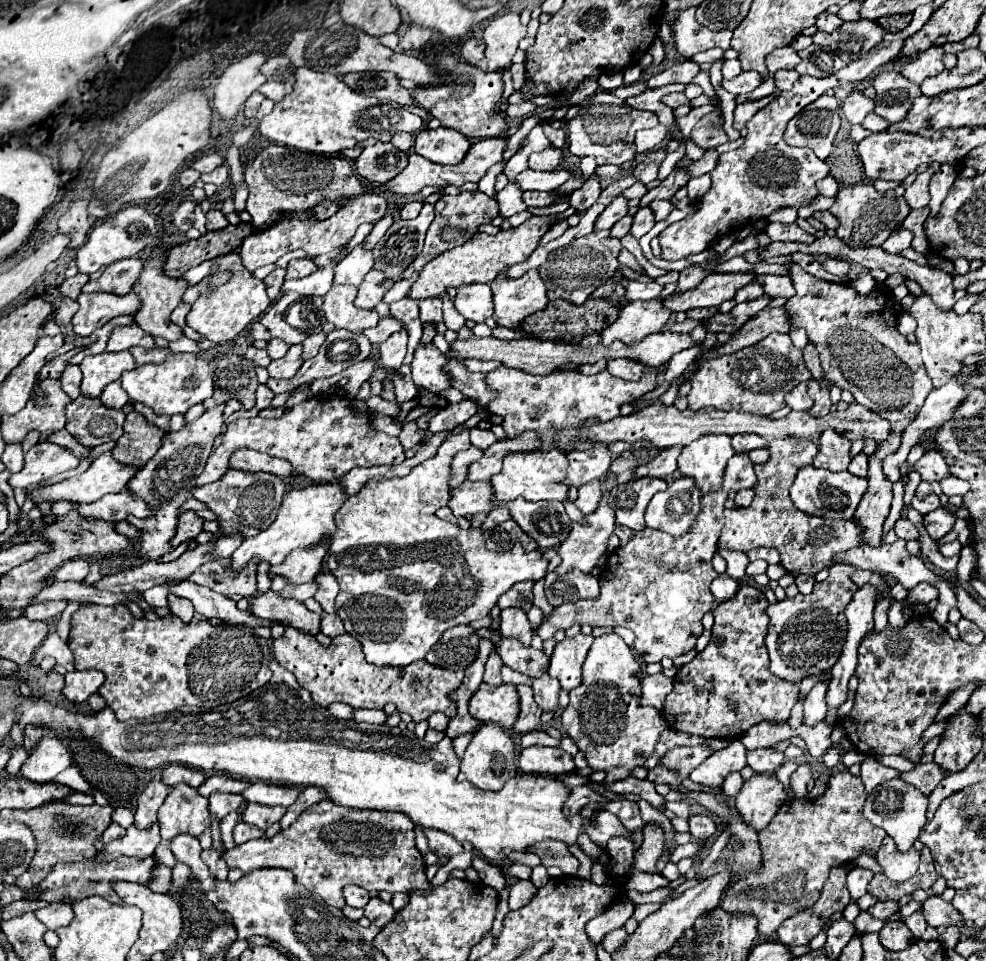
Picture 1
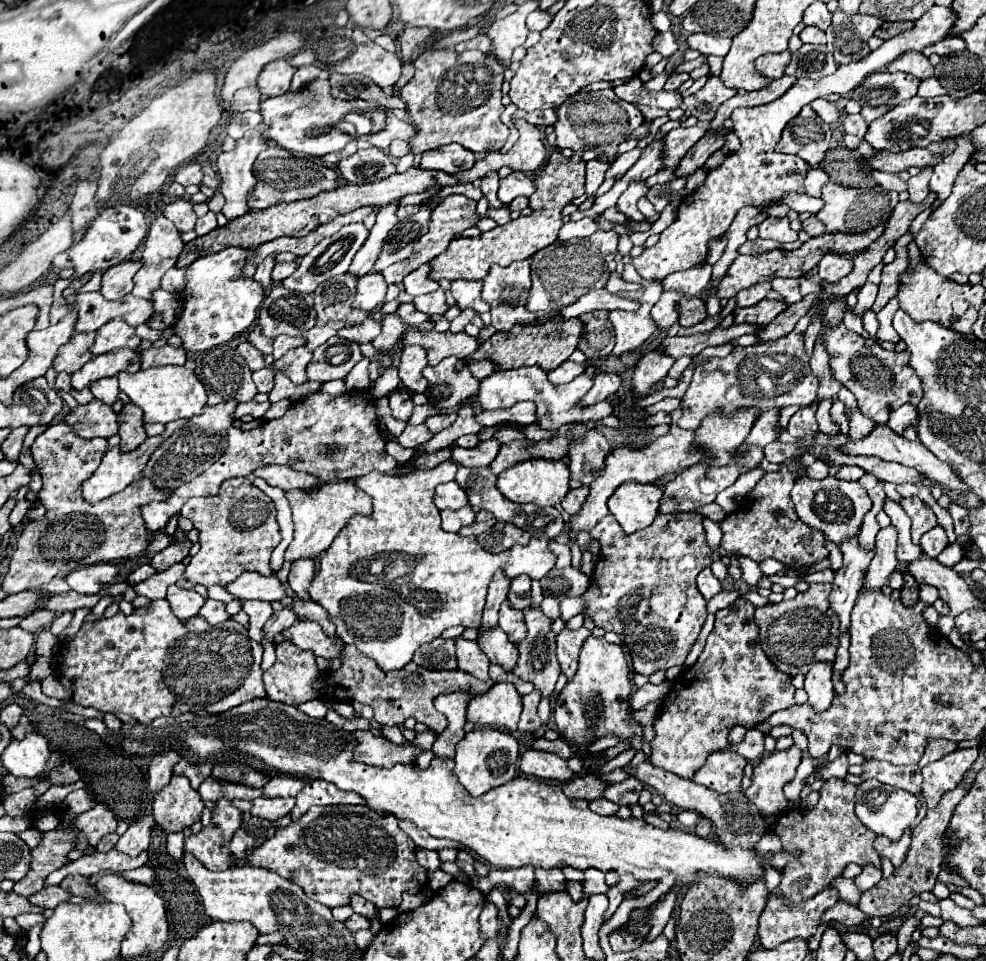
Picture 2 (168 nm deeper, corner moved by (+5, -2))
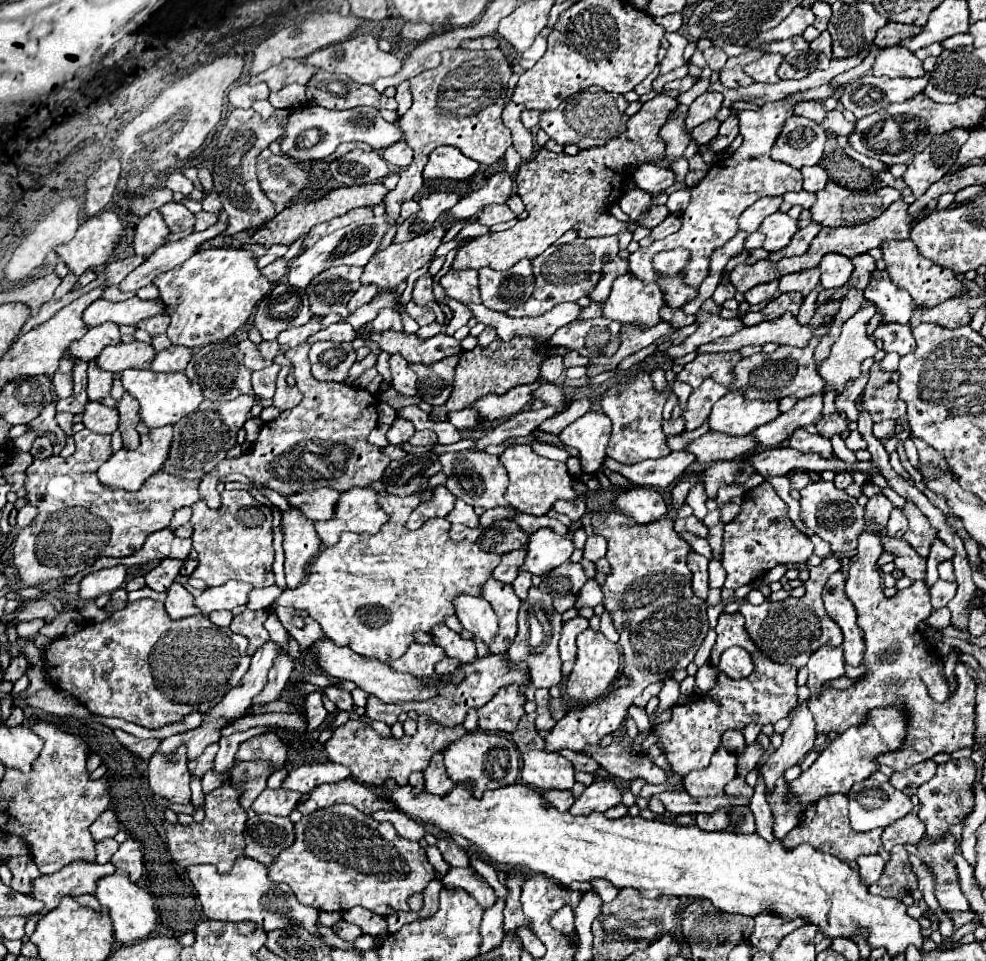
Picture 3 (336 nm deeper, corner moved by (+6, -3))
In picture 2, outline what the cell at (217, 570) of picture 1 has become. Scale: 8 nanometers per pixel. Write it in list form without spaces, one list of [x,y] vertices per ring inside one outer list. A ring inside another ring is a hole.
[[[228,479],[222,483],[220,493],[214,497],[192,497],[184,503],[182,517],[190,519],[200,533],[200,551],[190,559],[186,573],[176,583],[184,589],[194,589],[198,583],[204,587],[226,587],[246,571],[272,575],[270,555],[280,543],[280,529],[276,521],[276,507],[272,499],[254,487],[250,481]]]

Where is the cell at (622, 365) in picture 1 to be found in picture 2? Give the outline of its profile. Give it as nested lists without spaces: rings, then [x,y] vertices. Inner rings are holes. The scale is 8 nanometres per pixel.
[[[600,373],[594,377],[594,385],[592,389],[584,395],[584,399],[580,403],[584,405],[594,405],[604,401],[608,395],[616,393],[620,387],[620,377],[616,373]]]

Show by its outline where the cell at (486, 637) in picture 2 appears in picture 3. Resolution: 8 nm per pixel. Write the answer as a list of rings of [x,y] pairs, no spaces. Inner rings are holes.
[[[459,596],[455,598],[455,610],[463,628],[469,630],[475,638],[483,640],[487,646],[495,640],[497,616],[491,604],[487,604],[487,600],[473,596]]]

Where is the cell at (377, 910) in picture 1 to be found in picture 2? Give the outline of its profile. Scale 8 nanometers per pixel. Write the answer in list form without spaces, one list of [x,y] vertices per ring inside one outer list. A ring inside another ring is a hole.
[[[356,913],[352,917],[348,917],[344,921],[344,925],[348,925],[348,931],[352,931],[352,933],[356,933],[360,929],[370,929],[370,921],[366,917],[362,917],[362,915],[356,915]]]

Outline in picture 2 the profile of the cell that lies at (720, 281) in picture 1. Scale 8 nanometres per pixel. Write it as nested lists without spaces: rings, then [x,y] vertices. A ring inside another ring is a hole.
[[[884,223],[880,225],[880,227],[874,227],[872,231],[864,231],[864,235],[856,235],[856,233],[836,233],[836,235],[832,235],[832,233],[824,233],[824,235],[820,235],[820,237],[812,237],[812,239],[808,239],[806,243],[802,243],[798,249],[794,249],[794,251],[780,251],[780,249],[774,249],[774,251],[768,251],[768,253],[764,253],[764,255],[738,255],[736,259],[734,259],[734,263],[730,265],[730,269],[728,269],[728,273],[726,273],[726,277],[720,281],[720,285],[718,285],[718,297],[722,299],[722,297],[726,297],[726,299],[730,299],[730,297],[734,297],[738,291],[742,291],[742,289],[748,289],[748,287],[752,287],[752,285],[756,285],[756,283],[762,283],[762,281],[772,281],[772,279],[776,279],[776,277],[804,277],[808,271],[812,271],[818,263],[820,263],[820,259],[822,259],[822,255],[826,255],[826,253],[856,253],[856,251],[862,251],[862,249],[866,249],[874,239],[878,239],[880,235],[882,235],[882,231],[884,231]]]

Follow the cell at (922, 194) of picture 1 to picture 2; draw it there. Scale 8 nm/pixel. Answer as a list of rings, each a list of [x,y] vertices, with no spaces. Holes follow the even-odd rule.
[[[924,167],[924,169],[920,169],[920,173],[916,177],[908,179],[908,193],[910,193],[912,203],[922,203],[924,197],[930,193],[930,189],[928,189],[930,175],[932,175],[932,167]]]

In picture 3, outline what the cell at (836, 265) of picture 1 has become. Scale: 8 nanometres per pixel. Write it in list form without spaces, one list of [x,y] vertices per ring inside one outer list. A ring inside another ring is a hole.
[[[827,254],[821,260],[821,286],[823,288],[839,288],[843,286],[851,272],[853,272],[853,264],[849,258],[839,256],[839,254]]]

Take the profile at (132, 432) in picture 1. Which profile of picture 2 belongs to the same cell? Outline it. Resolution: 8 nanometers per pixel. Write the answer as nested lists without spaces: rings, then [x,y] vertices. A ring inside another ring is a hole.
[[[128,403],[122,407],[120,413],[120,451],[134,451],[138,445],[142,445],[148,435],[144,431],[144,423],[142,423],[142,411],[134,405]]]

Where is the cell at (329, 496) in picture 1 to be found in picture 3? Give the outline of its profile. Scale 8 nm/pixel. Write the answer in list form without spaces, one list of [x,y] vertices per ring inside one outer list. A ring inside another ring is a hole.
[[[365,486],[365,488],[351,488],[347,492],[343,492],[339,496],[339,502],[335,506],[335,512],[333,512],[333,518],[331,520],[325,520],[325,522],[315,522],[315,530],[323,542],[323,546],[333,546],[339,542],[339,534],[345,532],[345,530],[351,530],[351,532],[379,532],[379,528],[387,522],[387,514],[379,508],[377,504],[377,496],[375,496],[375,490],[371,486]]]

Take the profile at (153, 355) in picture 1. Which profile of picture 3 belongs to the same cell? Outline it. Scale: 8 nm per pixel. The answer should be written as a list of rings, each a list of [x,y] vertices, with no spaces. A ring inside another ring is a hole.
[[[169,346],[167,350],[157,352],[151,362],[153,372],[183,372],[191,360],[191,350],[183,346]]]

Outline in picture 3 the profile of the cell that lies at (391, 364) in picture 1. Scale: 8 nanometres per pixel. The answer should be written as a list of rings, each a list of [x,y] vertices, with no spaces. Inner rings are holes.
[[[383,308],[377,318],[373,320],[373,330],[375,332],[385,332],[385,330],[403,330],[403,322],[397,310],[393,308]]]

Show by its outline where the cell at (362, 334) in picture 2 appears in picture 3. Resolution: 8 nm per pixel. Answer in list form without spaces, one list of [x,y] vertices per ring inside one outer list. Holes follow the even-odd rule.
[[[337,322],[327,326],[325,330],[319,330],[315,336],[311,336],[311,340],[307,340],[309,344],[313,344],[315,340],[331,340],[331,342],[353,342],[355,340],[357,330],[351,328],[347,322]]]

